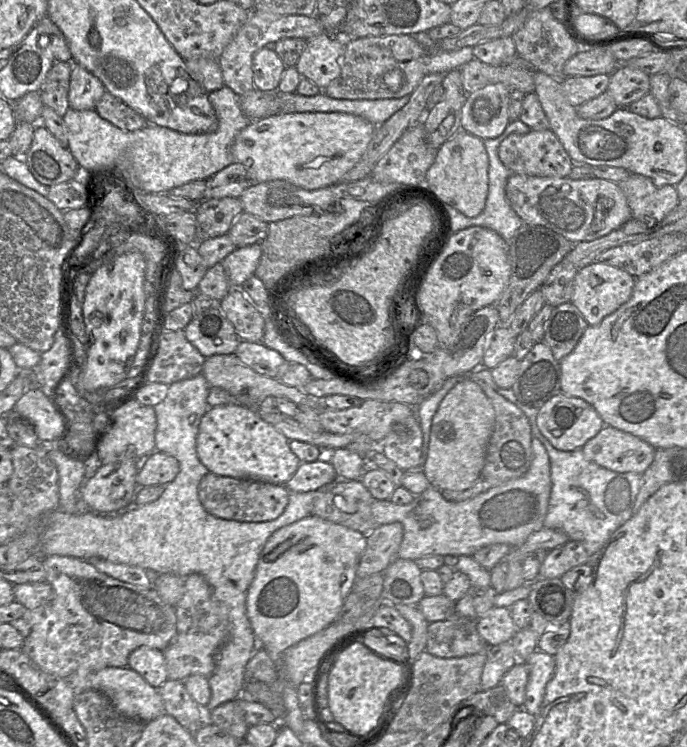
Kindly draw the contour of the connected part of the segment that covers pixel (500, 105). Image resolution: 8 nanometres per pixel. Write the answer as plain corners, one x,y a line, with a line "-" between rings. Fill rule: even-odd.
496,83
469,94
461,108
461,130
482,140
500,136
510,123
511,92
505,84

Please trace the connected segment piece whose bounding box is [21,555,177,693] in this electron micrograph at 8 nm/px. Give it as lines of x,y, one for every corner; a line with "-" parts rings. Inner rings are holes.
49,556
43,558
43,567
46,571
46,582
48,582
55,593
55,597
49,603
32,610
26,610
21,617
30,626
30,634
25,638
21,650
43,671
56,675
64,679
76,692
86,691
89,688
89,675
106,667
126,667
130,653
140,647
149,647
164,651
173,640
177,630
177,616
175,607
166,604
156,590
151,588
141,588
126,582
119,581
106,574
99,572
93,565
86,560
77,559
69,556

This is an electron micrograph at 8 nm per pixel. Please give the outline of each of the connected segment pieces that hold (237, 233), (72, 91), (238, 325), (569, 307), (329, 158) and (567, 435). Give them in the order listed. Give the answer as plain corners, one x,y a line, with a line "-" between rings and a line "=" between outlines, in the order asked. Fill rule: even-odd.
243,211
234,221
228,235
236,248
261,243
268,234
269,223
=
72,62
68,90
70,108
78,111
95,109
105,92
105,86
100,79
79,64
=
230,288
218,305
241,341
262,342
264,317
260,308
256,307
239,288
=
571,302
553,308
545,326
543,342
550,347
557,362
572,352
587,326
=
344,112
279,113
251,121
231,145
234,162
242,163
252,182
286,180
306,190
338,183
360,160
376,126
=
559,393
547,400
538,410
536,424
553,448
573,451
581,449
588,440
596,436
603,428
604,422
586,401

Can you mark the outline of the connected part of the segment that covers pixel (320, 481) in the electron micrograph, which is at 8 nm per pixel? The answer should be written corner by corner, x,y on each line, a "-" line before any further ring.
326,456
308,463
300,463
292,478
284,485
289,492
316,491
337,480
337,474

